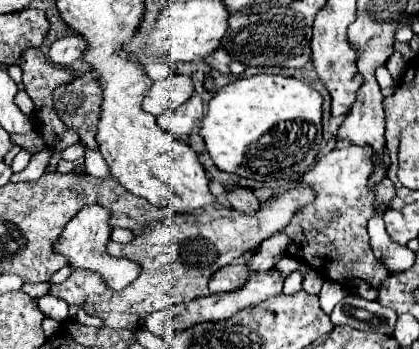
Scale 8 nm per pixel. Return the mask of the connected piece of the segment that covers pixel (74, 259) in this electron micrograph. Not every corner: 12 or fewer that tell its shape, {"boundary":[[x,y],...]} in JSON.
{"boundary":[[87,204],[65,226],[55,250],[69,266],[99,272],[113,290],[135,278],[111,278],[99,254],[111,240],[111,212]]}

